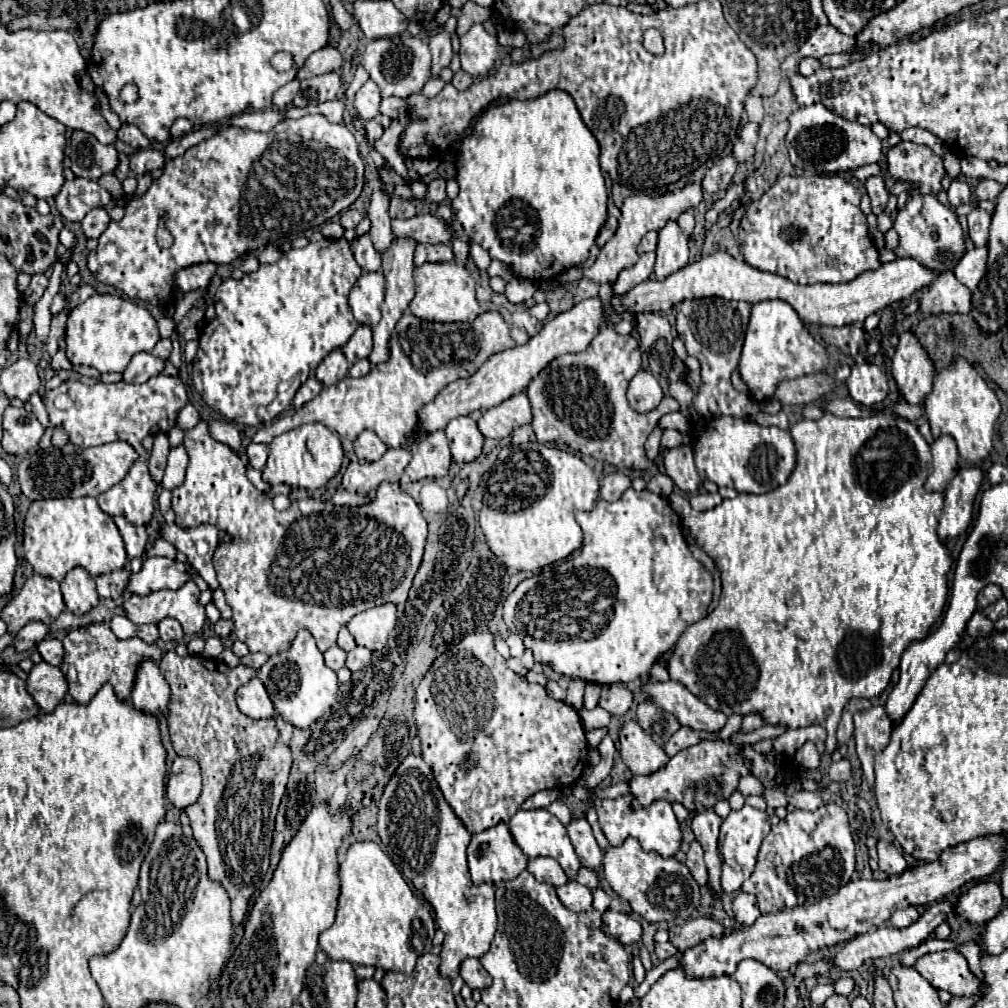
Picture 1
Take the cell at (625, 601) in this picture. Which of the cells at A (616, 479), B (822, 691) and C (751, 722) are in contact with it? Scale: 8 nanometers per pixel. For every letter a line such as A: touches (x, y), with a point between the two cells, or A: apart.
A: touches (614, 500)
B: touches (685, 630)
C: apart

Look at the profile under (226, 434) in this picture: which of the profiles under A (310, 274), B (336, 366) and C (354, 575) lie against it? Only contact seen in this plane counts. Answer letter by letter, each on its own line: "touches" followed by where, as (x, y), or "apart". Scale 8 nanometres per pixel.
A: touches (230, 421)
B: apart
C: touches (218, 440)

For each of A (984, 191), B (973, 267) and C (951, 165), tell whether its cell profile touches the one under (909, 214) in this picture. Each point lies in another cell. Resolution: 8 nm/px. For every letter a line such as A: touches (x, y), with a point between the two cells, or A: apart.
A: apart
B: touches (960, 258)
C: apart

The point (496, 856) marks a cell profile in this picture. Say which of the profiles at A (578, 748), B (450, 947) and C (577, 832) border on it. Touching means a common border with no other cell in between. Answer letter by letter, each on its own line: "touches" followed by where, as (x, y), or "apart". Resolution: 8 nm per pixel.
A: touches (489, 827)
B: touches (468, 867)
C: apart

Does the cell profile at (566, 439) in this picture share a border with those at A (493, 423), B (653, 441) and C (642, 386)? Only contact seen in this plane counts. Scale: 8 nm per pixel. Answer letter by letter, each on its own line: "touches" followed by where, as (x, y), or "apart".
A: touches (530, 406)
B: touches (644, 448)
C: touches (628, 400)

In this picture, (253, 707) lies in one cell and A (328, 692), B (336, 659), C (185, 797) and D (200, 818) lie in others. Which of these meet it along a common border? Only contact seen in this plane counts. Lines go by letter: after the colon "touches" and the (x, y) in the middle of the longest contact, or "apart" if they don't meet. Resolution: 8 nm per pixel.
A: touches (267, 693)
B: apart
C: apart
D: touches (239, 708)

